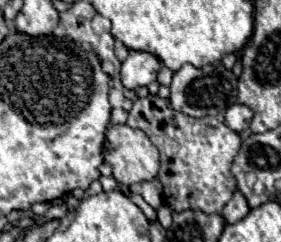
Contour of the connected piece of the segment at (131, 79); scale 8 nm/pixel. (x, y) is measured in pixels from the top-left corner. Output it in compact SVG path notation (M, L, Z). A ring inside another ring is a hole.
M130 50L128 58L122 62L122 84L126 88L140 88L148 86L152 80L156 80L158 72L162 70L162 60L150 52L136 52Z

